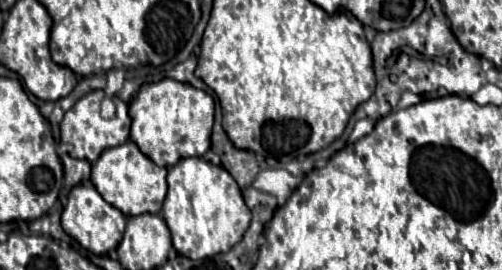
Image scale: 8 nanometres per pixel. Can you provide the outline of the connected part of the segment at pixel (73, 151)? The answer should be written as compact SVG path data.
M90 91L88 95L84 95L70 111L66 111L62 123L60 123L60 131L62 131L62 143L66 143L70 147L70 155L78 157L78 159L88 159L90 163L94 163L98 159L98 155L108 149L108 147L116 147L128 141L130 135L130 115L128 115L128 105L124 101L120 101L118 97L114 97L116 103L116 115L112 119L104 119L100 117L100 103L104 99L104 91Z

